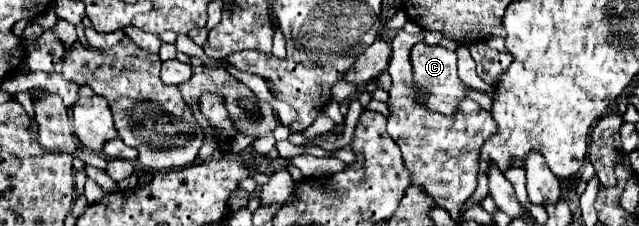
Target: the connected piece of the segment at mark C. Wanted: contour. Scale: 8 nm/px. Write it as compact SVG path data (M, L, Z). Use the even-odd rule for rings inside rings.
M418 43L412 47L412 61L414 61L414 79L416 85L424 87L430 91L430 95L426 97L426 107L438 113L452 113L456 109L456 105L460 105L460 101L466 97L468 85L464 81L460 81L458 71L456 71L456 51L450 51L442 45L426 45L426 43Z

